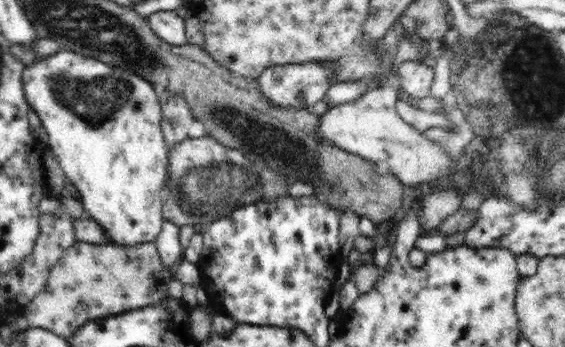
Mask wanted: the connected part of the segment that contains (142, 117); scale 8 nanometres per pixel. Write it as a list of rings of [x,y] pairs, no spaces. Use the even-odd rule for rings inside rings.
[[[63,48],[54,55],[24,64],[22,81],[26,102],[38,114],[50,138],[49,147],[54,157],[80,193],[84,211],[105,229],[109,243],[138,245],[155,240],[164,223],[162,203],[169,152],[161,128],[158,87],[130,69],[108,65]]]

